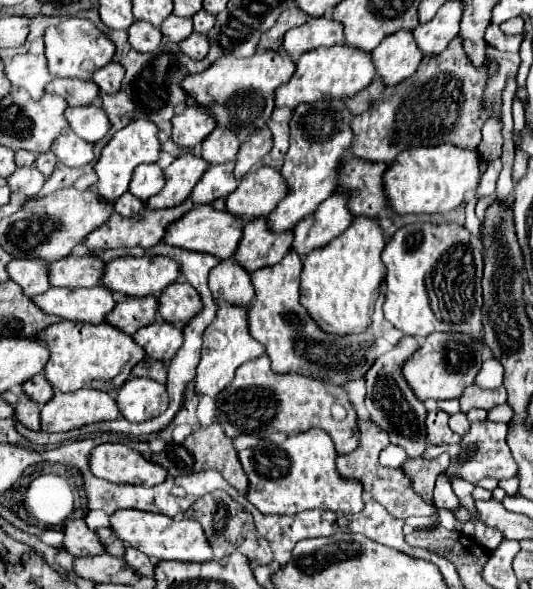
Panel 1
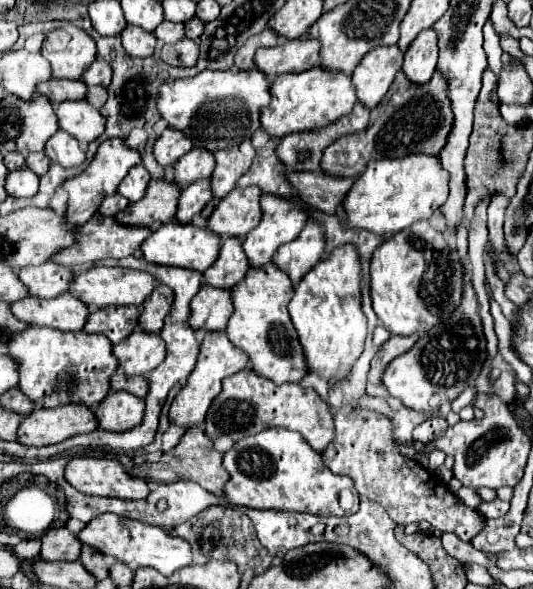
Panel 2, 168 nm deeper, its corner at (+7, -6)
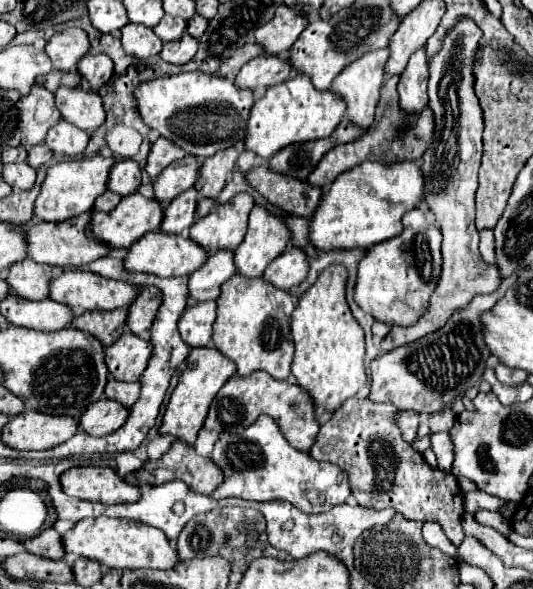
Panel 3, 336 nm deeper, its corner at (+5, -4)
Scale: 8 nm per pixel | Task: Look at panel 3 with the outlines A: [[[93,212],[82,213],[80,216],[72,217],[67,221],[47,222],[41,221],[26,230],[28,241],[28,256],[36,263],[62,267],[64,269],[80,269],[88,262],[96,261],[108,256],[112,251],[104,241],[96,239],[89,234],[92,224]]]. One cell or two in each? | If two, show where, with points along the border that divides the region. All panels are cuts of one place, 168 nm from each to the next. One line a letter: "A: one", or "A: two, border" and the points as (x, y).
A: one

